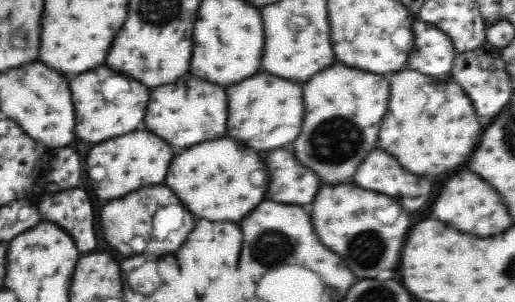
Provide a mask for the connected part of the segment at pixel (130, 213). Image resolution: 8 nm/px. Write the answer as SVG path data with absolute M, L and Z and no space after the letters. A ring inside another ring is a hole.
M153 186L153 188L143 188L137 192L127 194L123 200L111 200L107 206L103 206L99 210L99 222L103 228L103 238L105 242L115 248L119 254L133 254L129 242L135 236L143 236L145 238L145 250L159 254L161 250L181 250L181 242L185 242L185 234L189 234L189 230L193 230L193 214L185 214L185 226L181 226L181 230L177 230L177 234L173 234L173 238L169 238L169 242L159 242L151 236L151 228L153 228L153 214L163 206L163 204L179 204L179 198L167 188L167 186Z

